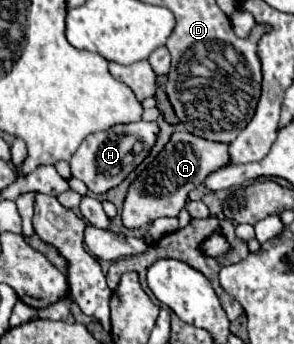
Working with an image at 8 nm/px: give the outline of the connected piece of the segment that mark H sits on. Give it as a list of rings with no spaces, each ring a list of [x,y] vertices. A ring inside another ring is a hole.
[[[137,121],[137,123],[113,125],[107,131],[87,135],[87,139],[79,145],[79,149],[71,157],[73,177],[81,179],[89,187],[89,191],[95,195],[101,195],[101,193],[109,191],[111,187],[117,187],[155,145],[157,131],[159,131],[157,123]]]

